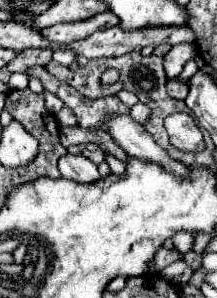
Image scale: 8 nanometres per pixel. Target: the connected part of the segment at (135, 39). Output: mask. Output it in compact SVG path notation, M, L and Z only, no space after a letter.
M119 25L101 29L93 35L89 35L83 41L75 41L69 45L75 49L77 55L85 55L87 59L95 57L113 57L113 55L125 55L131 51L141 51L145 45L177 45L177 43L193 43L195 33L189 27L143 27L143 29L129 29L123 31Z

